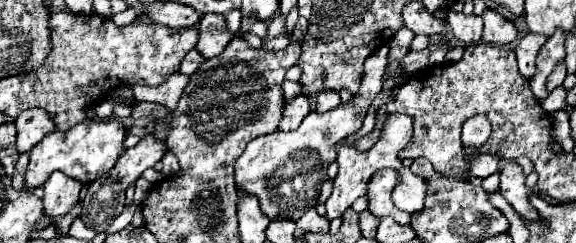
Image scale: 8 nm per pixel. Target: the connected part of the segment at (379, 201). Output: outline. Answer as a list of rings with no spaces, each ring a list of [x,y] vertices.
[[[382,169],[380,173],[376,173],[376,177],[372,177],[372,181],[368,183],[368,193],[366,193],[368,209],[376,217],[390,215],[396,223],[406,225],[406,223],[410,223],[410,213],[404,213],[398,207],[394,207],[394,203],[390,199],[394,185],[396,185],[394,169]]]

